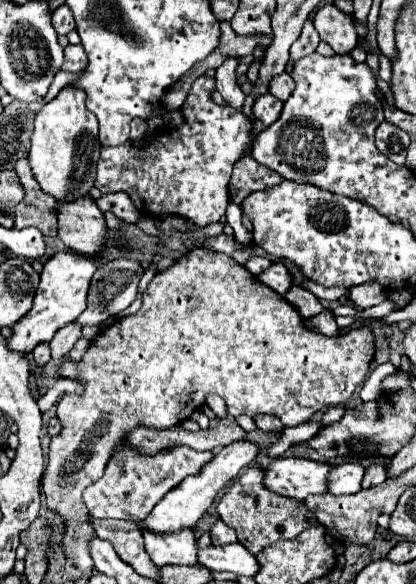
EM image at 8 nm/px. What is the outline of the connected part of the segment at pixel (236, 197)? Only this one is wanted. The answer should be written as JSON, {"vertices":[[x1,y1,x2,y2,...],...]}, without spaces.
{"vertices":[[250,154,234,164,234,172,230,178,230,200,234,204,242,204,242,200,258,190,268,190,270,186,278,186,282,178,274,170,260,166]]}

